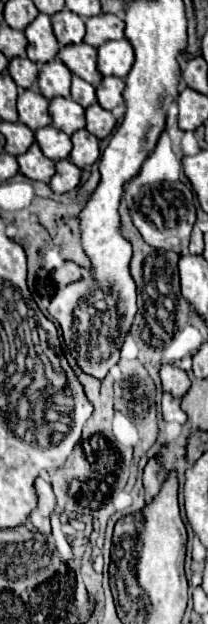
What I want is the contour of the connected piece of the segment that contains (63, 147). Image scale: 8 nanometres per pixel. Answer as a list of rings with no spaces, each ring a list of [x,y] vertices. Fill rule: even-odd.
[[[53,126],[35,130],[35,142],[39,144],[41,152],[55,162],[67,158],[71,152],[71,138]]]

